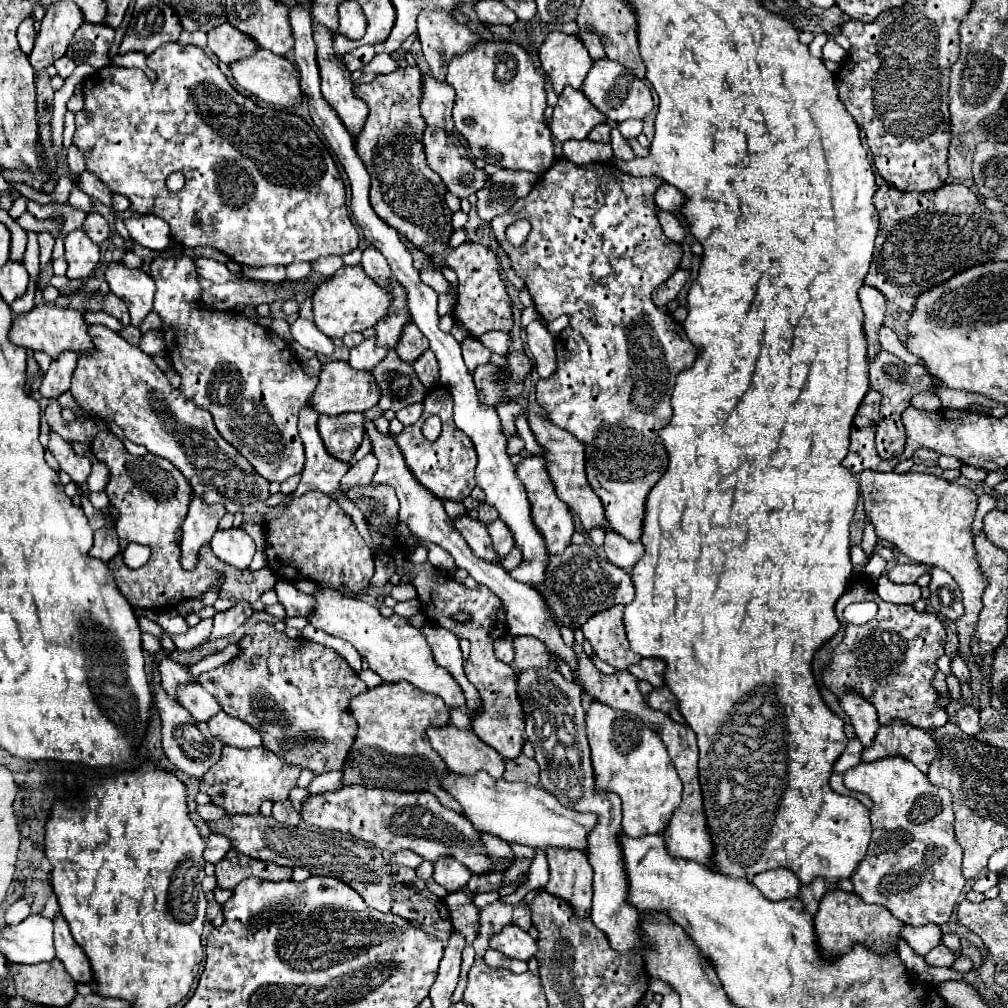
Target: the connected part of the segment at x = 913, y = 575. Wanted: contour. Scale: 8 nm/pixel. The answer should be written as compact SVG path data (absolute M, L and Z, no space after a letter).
M896 564L892 570L886 572L886 578L896 584L914 584L918 576L926 574L930 566L920 566L920 564Z

